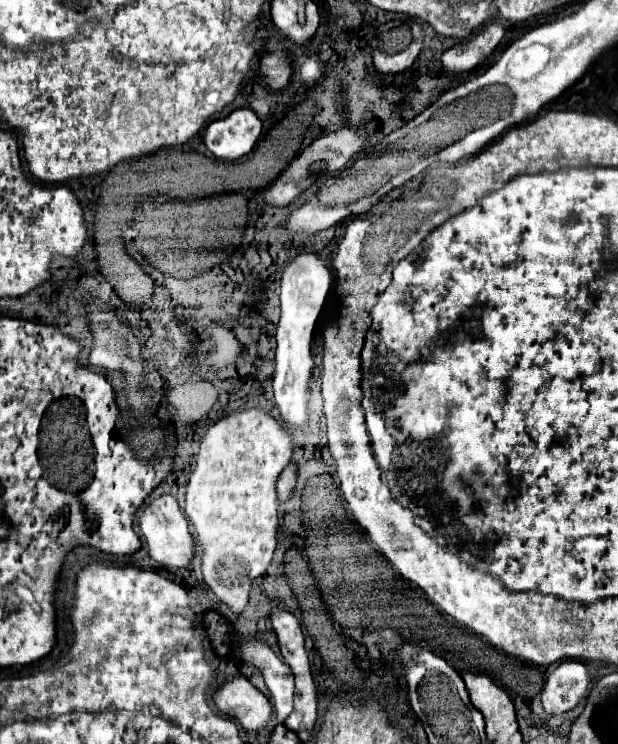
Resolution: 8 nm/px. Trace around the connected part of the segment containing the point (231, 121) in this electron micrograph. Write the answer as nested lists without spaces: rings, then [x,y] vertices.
[[[243,108],[231,112],[227,118],[215,120],[205,128],[203,142],[207,150],[219,160],[239,160],[247,156],[261,136],[261,120],[253,110]]]

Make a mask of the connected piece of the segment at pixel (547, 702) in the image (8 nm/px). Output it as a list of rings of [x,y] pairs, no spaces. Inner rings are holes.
[[[561,662],[547,678],[540,693],[541,703],[550,715],[575,708],[589,688],[589,674],[581,662]]]

